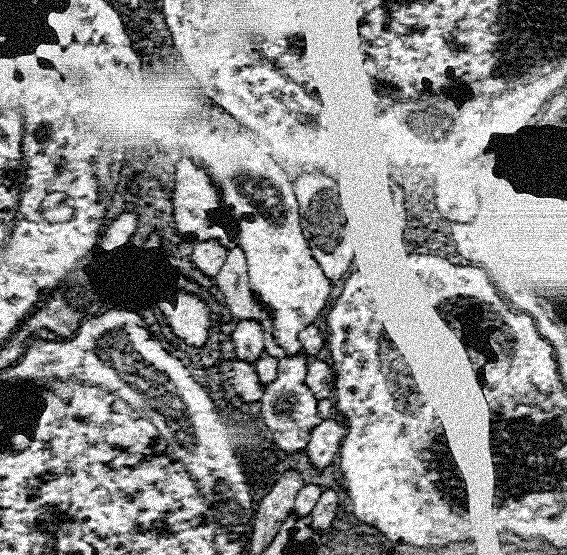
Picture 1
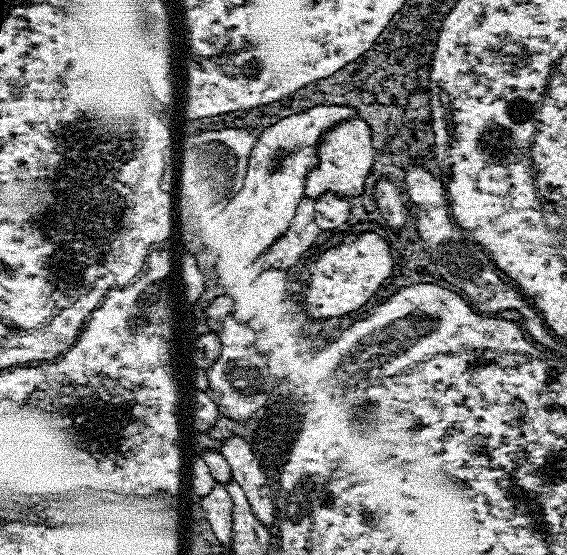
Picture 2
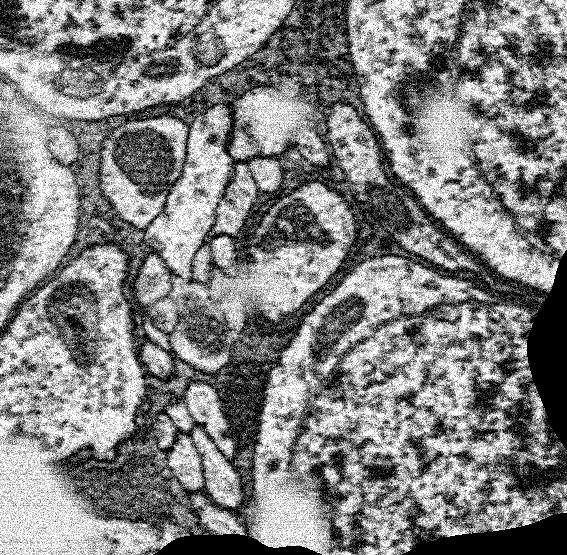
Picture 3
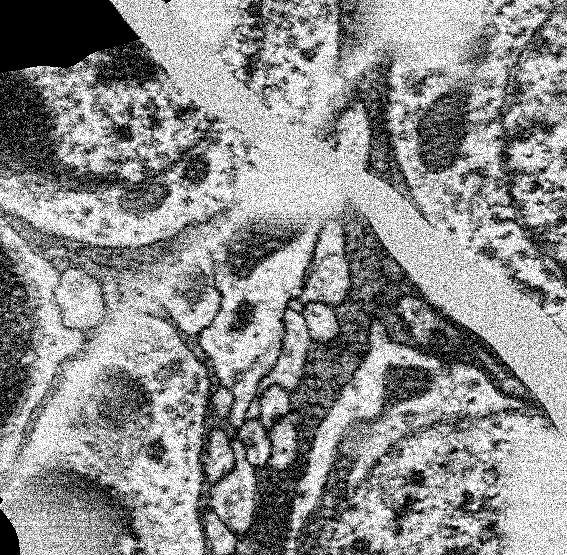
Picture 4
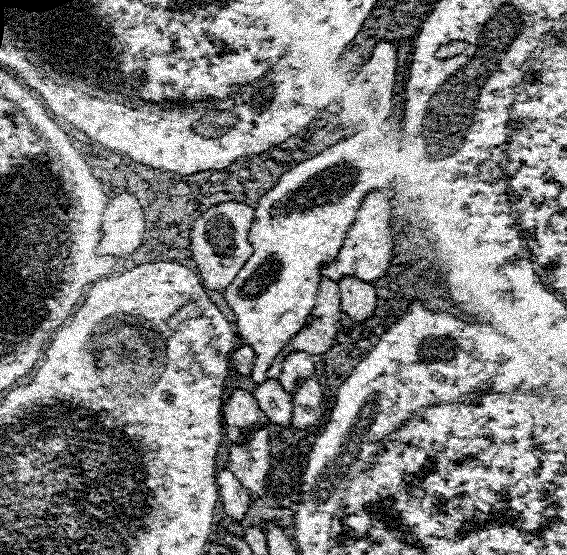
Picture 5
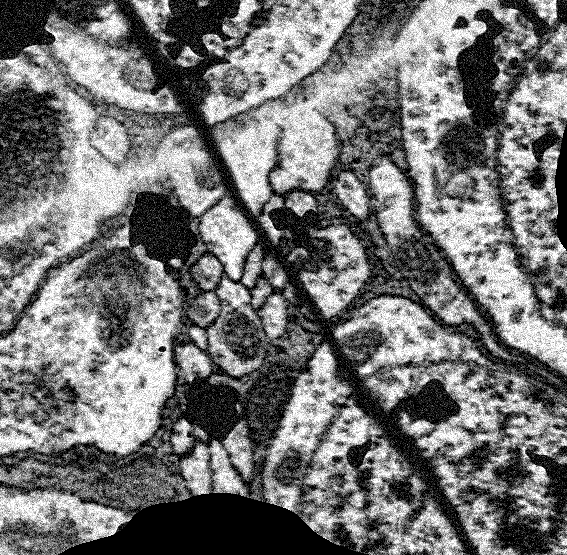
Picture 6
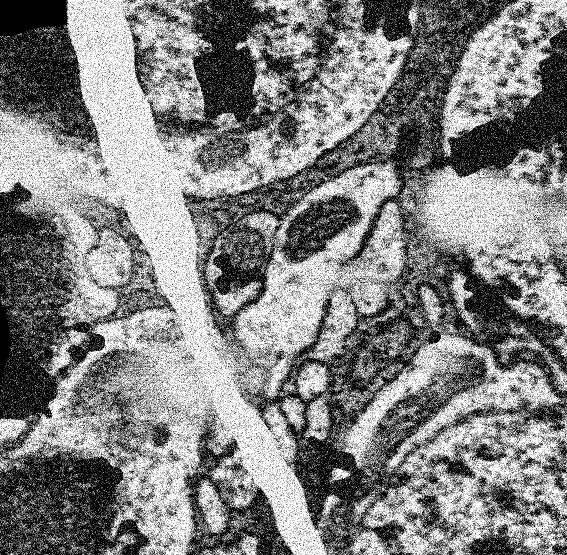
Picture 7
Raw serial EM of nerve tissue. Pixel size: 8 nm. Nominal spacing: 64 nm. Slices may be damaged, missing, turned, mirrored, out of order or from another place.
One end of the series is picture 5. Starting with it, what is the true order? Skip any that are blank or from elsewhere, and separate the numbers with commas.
5, 4, 7, 1, 2, 6, 3

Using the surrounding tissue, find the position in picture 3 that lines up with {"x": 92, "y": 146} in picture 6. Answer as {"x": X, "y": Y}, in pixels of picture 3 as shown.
{"x": 45, "y": 161}

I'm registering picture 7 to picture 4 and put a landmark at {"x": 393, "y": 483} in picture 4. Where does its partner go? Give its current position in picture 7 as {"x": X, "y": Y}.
{"x": 432, "y": 471}

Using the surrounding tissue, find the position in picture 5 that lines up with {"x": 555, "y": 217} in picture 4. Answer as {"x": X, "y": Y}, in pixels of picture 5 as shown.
{"x": 547, "y": 214}

